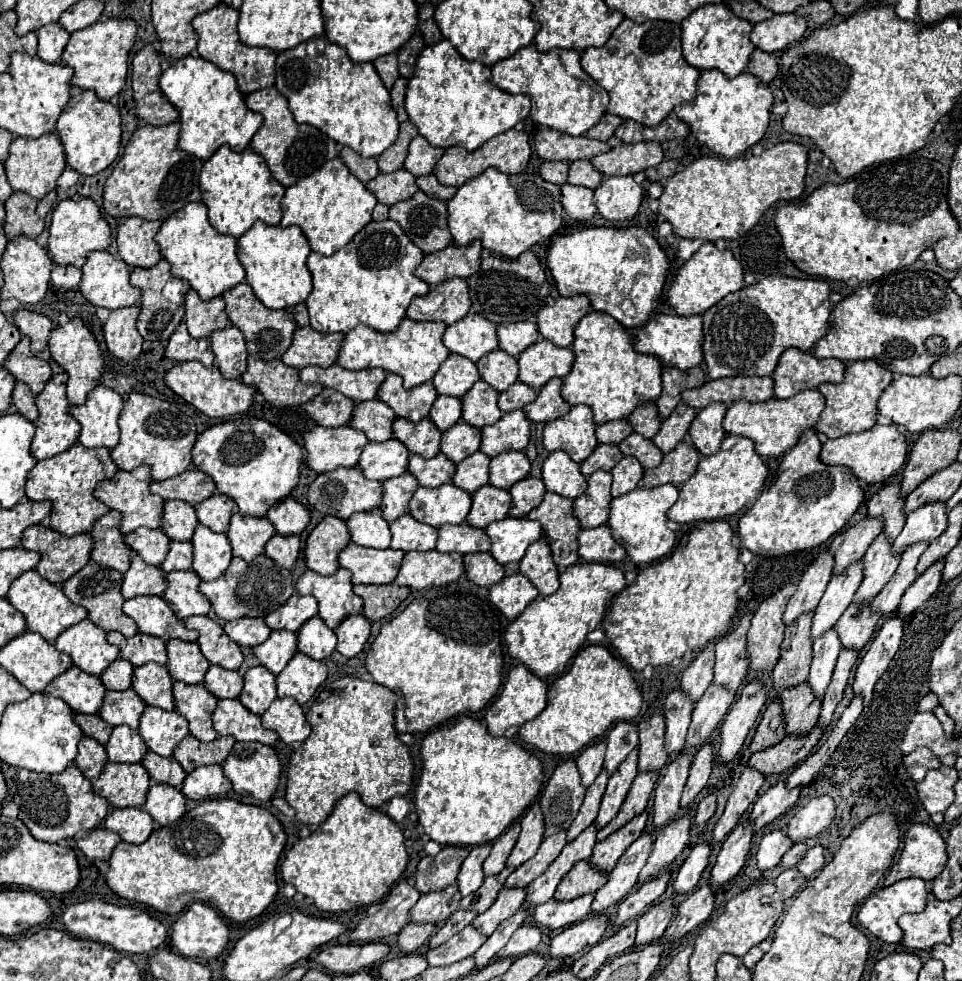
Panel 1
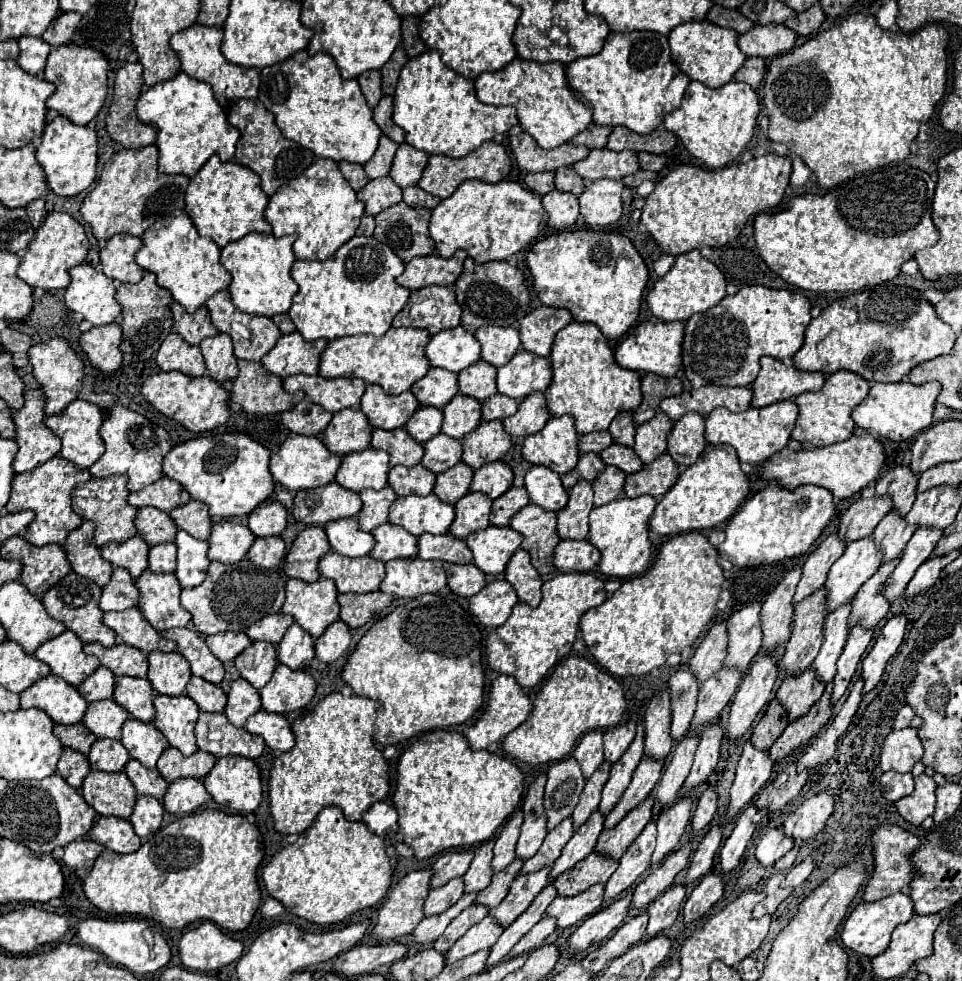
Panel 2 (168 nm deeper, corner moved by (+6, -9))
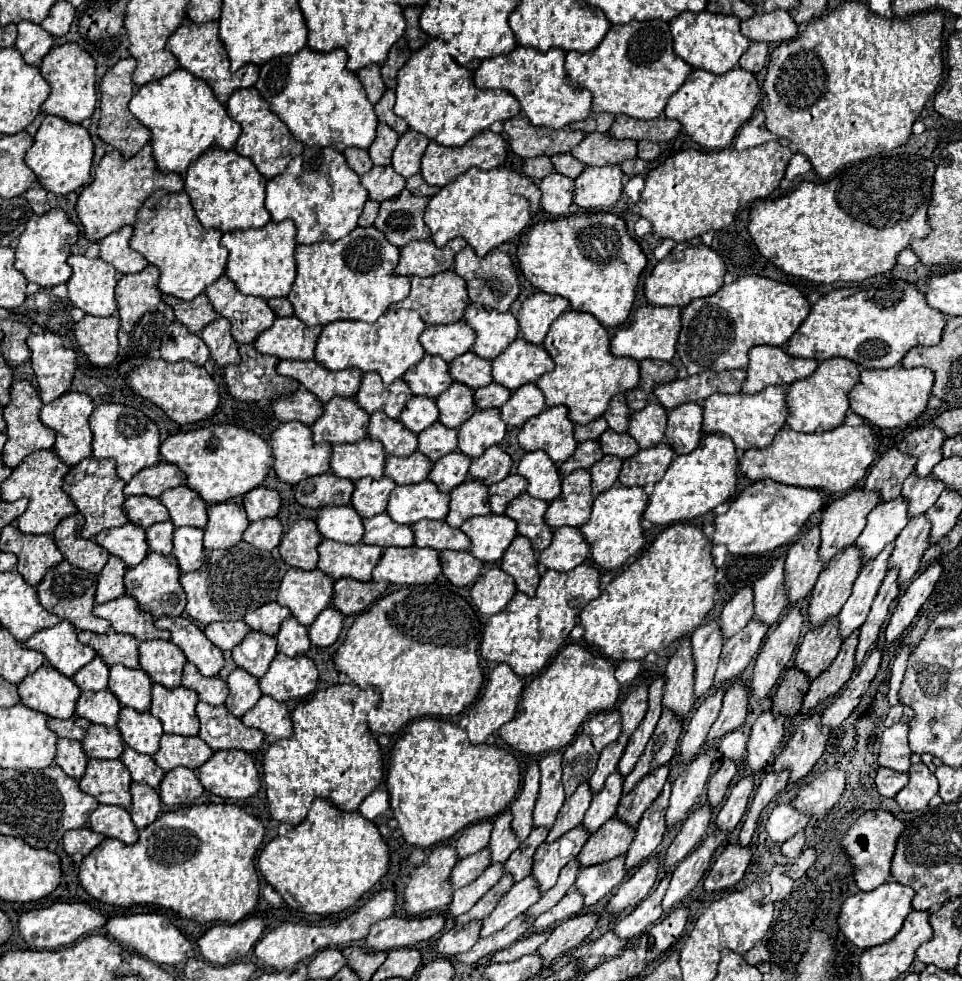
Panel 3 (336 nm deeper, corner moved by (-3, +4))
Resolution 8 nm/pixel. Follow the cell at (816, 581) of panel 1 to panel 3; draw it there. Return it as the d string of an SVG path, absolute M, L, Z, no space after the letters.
M856 488L828 504L820 522L822 530L820 558L824 564L828 564L832 556L838 554L844 546L856 542L866 524L868 512L878 504L878 498L880 498L878 490L866 492L862 488Z

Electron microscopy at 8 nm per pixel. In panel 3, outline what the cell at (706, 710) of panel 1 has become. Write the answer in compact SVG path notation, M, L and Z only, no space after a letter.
M754 618L740 632L736 632L736 636L724 642L720 664L714 678L714 688L728 686L742 674L748 662L758 654L766 634L768 634L768 626Z

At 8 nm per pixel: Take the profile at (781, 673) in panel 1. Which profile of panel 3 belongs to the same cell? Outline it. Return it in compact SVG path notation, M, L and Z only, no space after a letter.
M856 544L846 546L830 560L830 564L824 568L812 590L808 606L808 618L814 628L822 626L828 618L840 612L842 604L848 600L852 592L854 580L858 578L862 566L862 552Z

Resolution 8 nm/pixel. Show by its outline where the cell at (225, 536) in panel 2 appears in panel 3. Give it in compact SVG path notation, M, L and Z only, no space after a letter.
M222 502L208 506L208 524L204 528L204 546L230 548L242 540L242 532L250 520L238 502Z

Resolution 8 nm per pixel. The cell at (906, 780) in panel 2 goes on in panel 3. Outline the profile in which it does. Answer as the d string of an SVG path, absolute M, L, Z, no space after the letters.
M878 768L876 772L876 790L884 798L894 798L898 790L902 790L908 784L908 776L904 772L894 772L890 768Z

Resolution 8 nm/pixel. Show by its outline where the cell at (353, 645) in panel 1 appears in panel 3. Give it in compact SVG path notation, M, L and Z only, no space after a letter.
M328 606L324 608L318 618L308 626L308 638L314 646L332 646L338 640L338 634L342 630L342 614Z

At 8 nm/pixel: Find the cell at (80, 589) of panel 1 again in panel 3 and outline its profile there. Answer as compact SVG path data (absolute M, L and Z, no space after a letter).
M64 560L58 566L50 568L50 572L46 572L46 576L42 578L42 582L38 584L36 590L38 590L40 604L48 612L56 614L62 620L68 620L76 630L90 630L90 632L96 632L96 634L104 634L110 628L110 624L92 614L94 588L96 588L96 576L94 574L82 572L82 570L74 568L72 564L66 564L66 560Z

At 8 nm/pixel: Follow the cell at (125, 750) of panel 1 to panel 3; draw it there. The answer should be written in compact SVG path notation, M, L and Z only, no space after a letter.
M94 724L86 730L86 736L80 744L88 758L118 758L124 750L122 736L118 736L116 728Z

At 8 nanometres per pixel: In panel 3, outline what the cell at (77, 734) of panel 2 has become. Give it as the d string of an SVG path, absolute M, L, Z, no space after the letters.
M72 716L72 718L66 718L66 720L48 718L48 728L56 736L62 736L62 738L68 738L68 740L82 740L82 736L84 736L88 726L90 726L90 722L80 720L78 716Z

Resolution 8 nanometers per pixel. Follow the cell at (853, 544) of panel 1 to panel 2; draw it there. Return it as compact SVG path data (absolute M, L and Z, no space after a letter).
M871 497L871 499L859 499L853 503L841 517L843 527L843 539L845 543L859 541L863 537L869 537L877 523L891 511L891 501L887 497Z

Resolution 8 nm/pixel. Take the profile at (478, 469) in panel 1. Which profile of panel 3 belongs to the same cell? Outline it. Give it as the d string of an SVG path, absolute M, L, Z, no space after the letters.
M450 452L434 462L428 478L438 486L440 492L448 494L452 488L466 480L468 468L470 468L468 456L464 456L462 452Z

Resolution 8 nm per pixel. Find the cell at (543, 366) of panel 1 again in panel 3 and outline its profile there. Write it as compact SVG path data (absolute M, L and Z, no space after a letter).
M516 338L514 344L502 352L502 356L492 360L492 380L508 390L516 390L538 380L538 376L542 376L542 372L550 372L550 368L550 354L546 354L542 346Z

